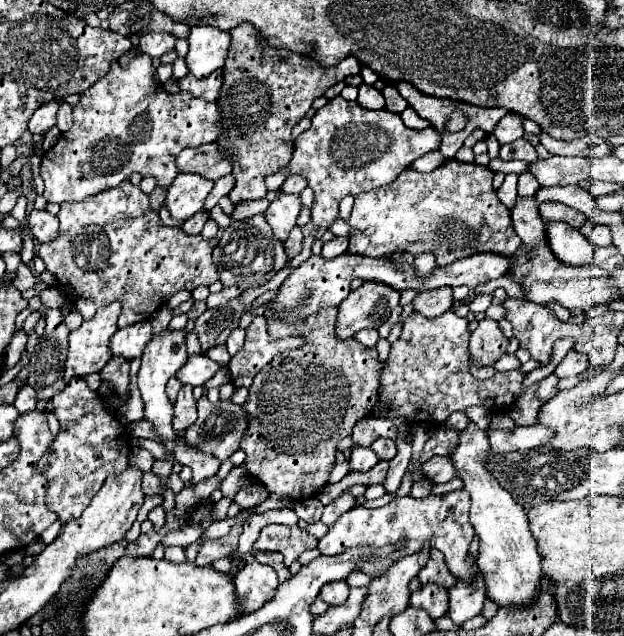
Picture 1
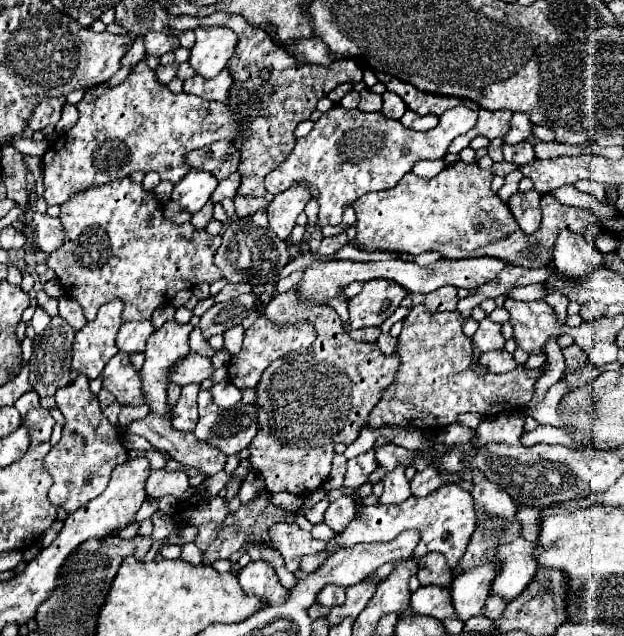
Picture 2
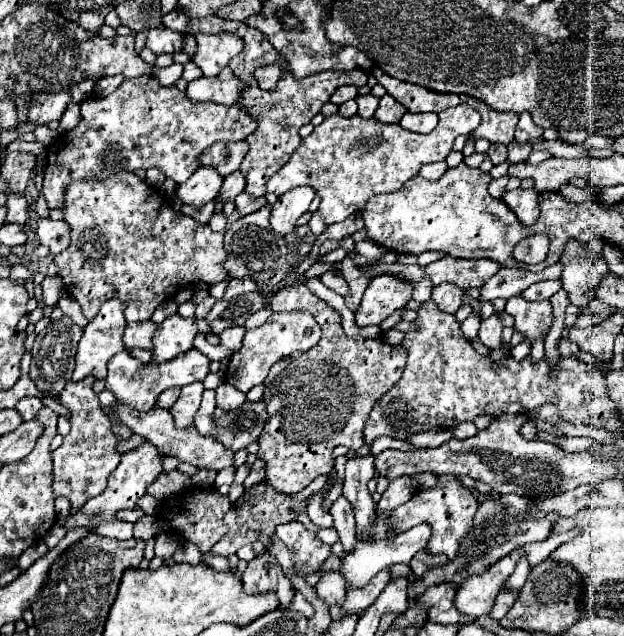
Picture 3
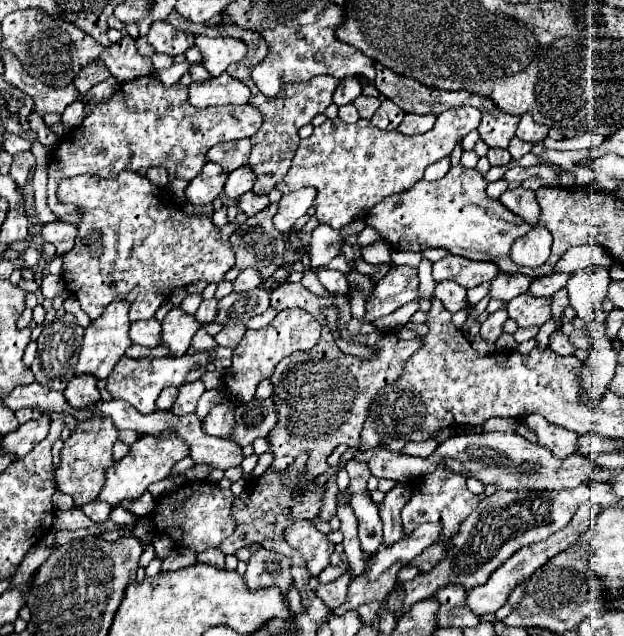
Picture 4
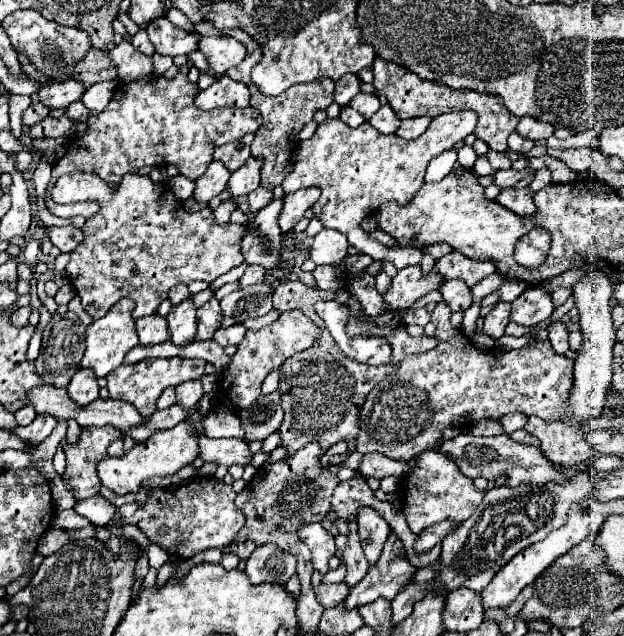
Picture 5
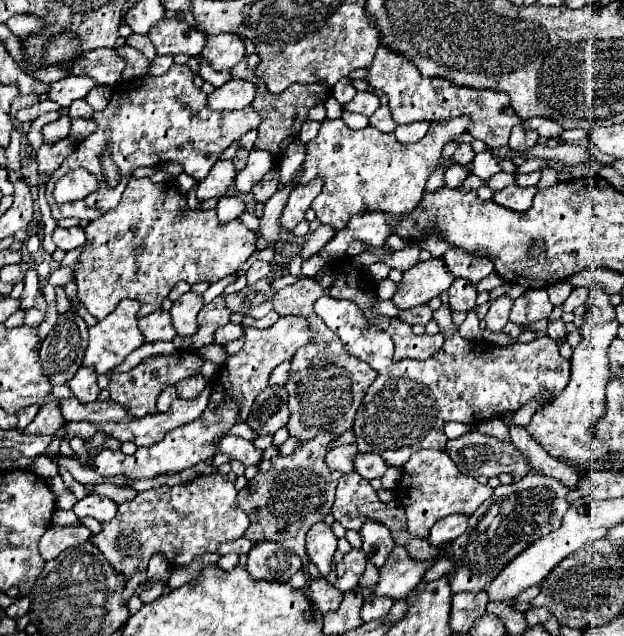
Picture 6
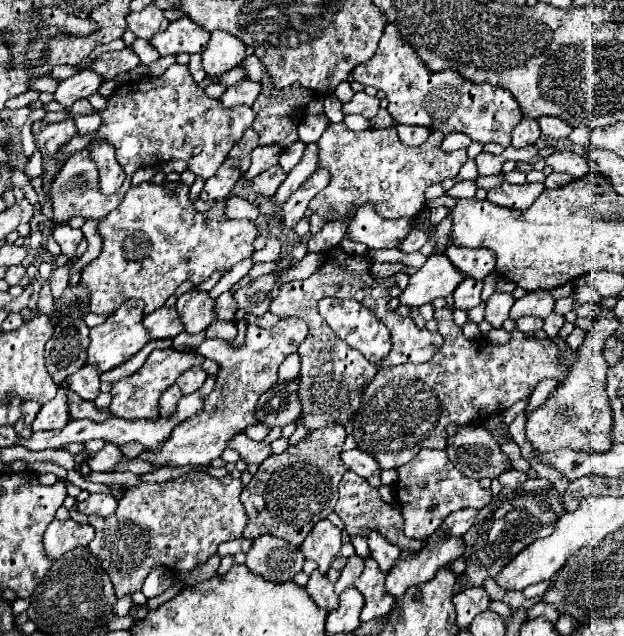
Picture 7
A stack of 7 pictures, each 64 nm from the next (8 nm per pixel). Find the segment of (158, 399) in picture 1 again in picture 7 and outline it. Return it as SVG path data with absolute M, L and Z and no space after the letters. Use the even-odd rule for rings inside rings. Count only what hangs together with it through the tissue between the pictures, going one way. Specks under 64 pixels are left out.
M190 290L176 300L176 312L188 334L202 332L216 320L212 308L214 308L214 300L208 298L208 292L200 292L200 290Z

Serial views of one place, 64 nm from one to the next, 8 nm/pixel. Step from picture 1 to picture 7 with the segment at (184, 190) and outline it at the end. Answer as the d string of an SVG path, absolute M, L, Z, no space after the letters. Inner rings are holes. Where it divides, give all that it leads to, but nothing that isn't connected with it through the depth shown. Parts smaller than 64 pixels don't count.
M228 158L220 168L218 172L206 180L202 192L200 192L200 198L202 200L222 200L222 198L228 198L230 196L230 190L232 186L240 180L240 168L238 168L238 160L234 158Z

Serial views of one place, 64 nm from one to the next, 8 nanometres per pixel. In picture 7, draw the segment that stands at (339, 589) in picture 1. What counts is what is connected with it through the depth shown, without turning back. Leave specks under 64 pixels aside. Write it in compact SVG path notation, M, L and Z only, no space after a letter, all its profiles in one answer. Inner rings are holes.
M318 570L312 572L308 584L304 586L306 592L310 594L310 598L324 610L336 610L338 604L338 594L334 592L334 584L328 582L328 578L324 574L320 574Z

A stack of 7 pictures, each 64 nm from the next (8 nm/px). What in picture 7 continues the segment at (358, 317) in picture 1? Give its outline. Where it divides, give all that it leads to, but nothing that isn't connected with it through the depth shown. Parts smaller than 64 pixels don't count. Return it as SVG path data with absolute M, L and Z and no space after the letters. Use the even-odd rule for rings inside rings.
M432 254L426 264L410 276L410 282L400 292L398 300L408 308L422 306L434 298L452 294L460 280L464 280L464 274L460 274L444 254Z

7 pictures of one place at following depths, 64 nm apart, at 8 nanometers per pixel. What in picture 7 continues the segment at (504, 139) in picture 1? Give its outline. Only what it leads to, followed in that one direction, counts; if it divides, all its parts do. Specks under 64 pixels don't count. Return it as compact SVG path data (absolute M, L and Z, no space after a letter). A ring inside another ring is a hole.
M542 116L542 118L538 118L536 122L540 124L542 134L548 136L548 138L566 138L566 136L572 132L572 128L570 128L566 122L562 122L560 118Z

